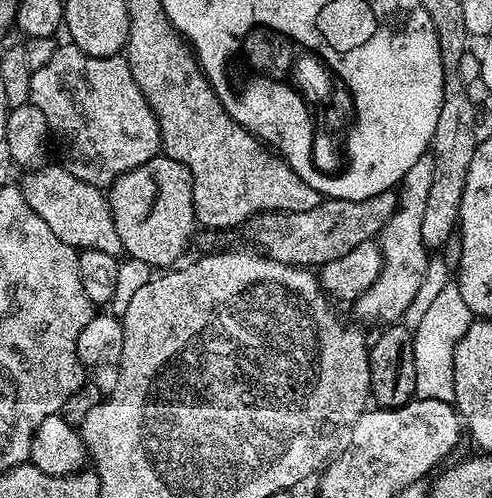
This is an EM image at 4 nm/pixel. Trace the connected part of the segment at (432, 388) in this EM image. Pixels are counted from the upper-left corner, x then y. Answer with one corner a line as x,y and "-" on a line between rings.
450,282
435,294
413,331
413,352
416,356
414,390
417,397
453,403
455,346
473,320
473,314
464,303
457,283

